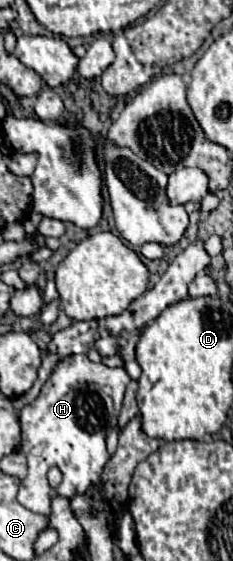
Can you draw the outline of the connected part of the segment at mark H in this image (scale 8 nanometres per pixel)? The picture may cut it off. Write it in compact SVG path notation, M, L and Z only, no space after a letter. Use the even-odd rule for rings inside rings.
M85 354L59 362L55 374L51 374L42 387L39 398L21 410L21 452L27 456L29 472L19 484L17 500L25 508L41 516L51 514L53 488L47 484L47 470L51 466L57 466L63 472L63 482L59 484L57 494L69 500L75 494L83 494L83 490L99 480L109 458L105 436L107 430L117 424L129 382L131 378L125 368L109 368L101 362L95 364ZM103 386L109 386L109 390Z

